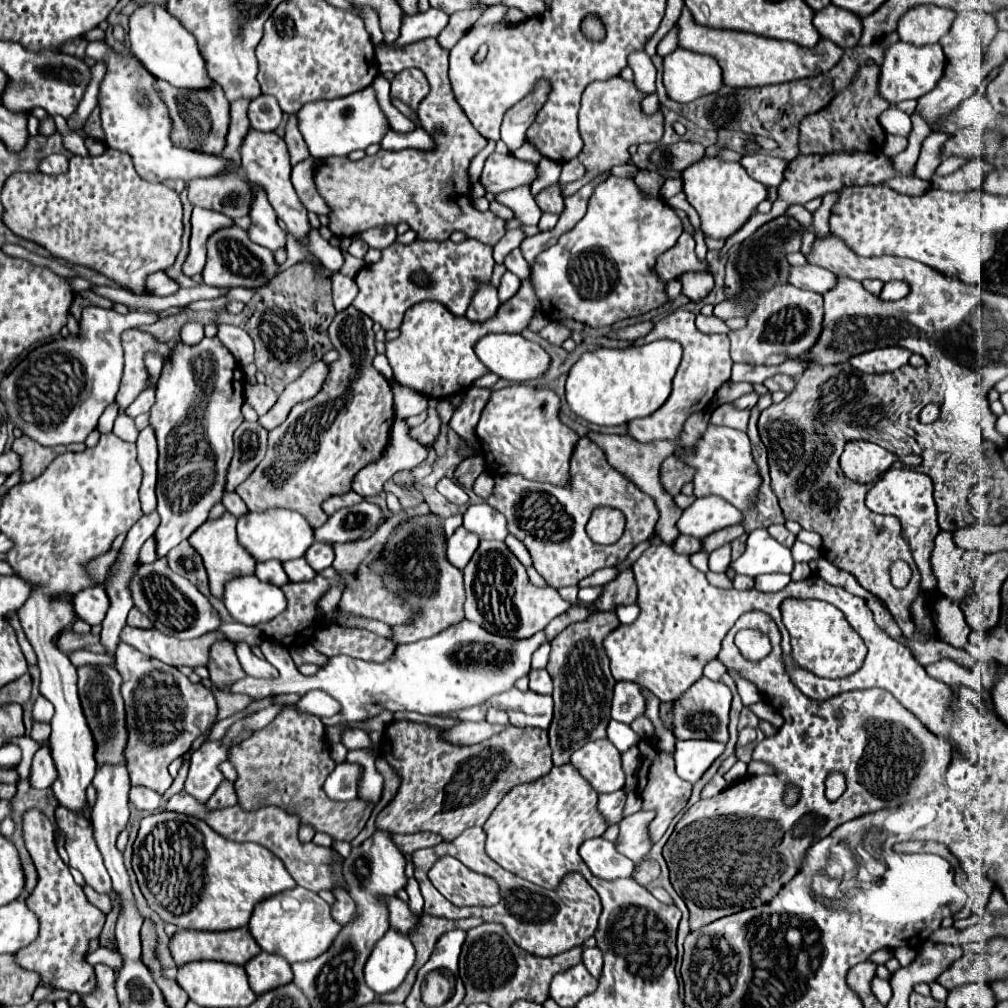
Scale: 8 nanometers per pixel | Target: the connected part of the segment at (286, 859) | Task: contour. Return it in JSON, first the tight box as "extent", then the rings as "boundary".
{"extent":[166,792,345,893],"boundary":[[[180,792],[171,797],[166,805],[168,811],[174,811],[177,813],[187,813],[187,815],[193,815],[193,817],[199,817],[199,819],[207,819],[207,825],[217,831],[219,835],[223,835],[225,839],[231,839],[231,841],[251,841],[251,843],[259,843],[263,847],[267,847],[269,851],[273,851],[285,865],[285,869],[289,871],[289,875],[297,881],[297,885],[309,889],[309,891],[315,891],[319,893],[321,889],[327,889],[331,891],[335,887],[335,881],[337,885],[345,887],[345,881],[343,881],[343,875],[341,875],[341,863],[333,863],[333,857],[337,853],[331,851],[331,847],[317,847],[315,843],[305,843],[301,845],[299,839],[297,839],[297,831],[299,831],[299,819],[285,813],[283,809],[277,809],[277,807],[263,807],[263,809],[257,809],[257,811],[243,811],[239,805],[235,807],[229,807],[229,809],[223,809],[223,811],[213,811],[213,813],[207,813],[205,805],[199,805],[191,795]]]}

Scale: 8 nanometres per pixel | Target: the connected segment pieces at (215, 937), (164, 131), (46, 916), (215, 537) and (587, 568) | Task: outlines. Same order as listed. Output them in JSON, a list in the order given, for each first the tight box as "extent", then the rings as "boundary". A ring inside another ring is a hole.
[{"extent":[169,927,261,965],"boundary":[[[247,927],[241,929],[233,929],[233,931],[195,931],[195,929],[179,929],[171,941],[169,941],[169,951],[175,959],[177,965],[185,965],[191,961],[203,961],[203,959],[211,959],[211,961],[225,961],[225,963],[235,963],[235,965],[243,965],[245,961],[249,961],[249,957],[255,957],[261,949],[255,943],[255,939],[251,937]]]},{"extent":[85,41,227,183],"boundary":[[[99,41],[89,43],[85,53],[87,57],[95,57],[97,61],[107,61],[107,75],[99,91],[105,143],[111,149],[129,153],[133,157],[137,173],[143,179],[157,183],[165,179],[191,181],[193,177],[211,177],[227,169],[227,161],[221,155],[203,155],[193,151],[189,153],[187,149],[175,147],[171,143],[171,121],[167,115],[167,107],[159,99],[159,91],[155,89],[155,77],[147,73],[147,69],[135,57],[119,57],[107,43]]]},{"extent":[15,809,105,995],"boundary":[[[27,809],[23,813],[23,841],[37,871],[37,885],[25,899],[25,905],[39,919],[39,937],[27,945],[27,949],[19,949],[19,953],[15,953],[15,963],[39,973],[39,985],[43,987],[65,989],[79,995],[91,993],[95,989],[95,971],[83,957],[89,941],[99,938],[105,915],[85,901],[87,897],[83,895],[83,889],[73,881],[67,865],[57,855],[53,823],[39,809]]]},{"extent":[189,513,257,597],"boundary":[[[223,513],[219,519],[209,519],[205,521],[191,537],[189,543],[195,547],[195,551],[203,557],[207,575],[211,577],[211,593],[215,597],[223,597],[223,587],[227,581],[239,575],[251,575],[255,571],[257,561],[239,545],[237,533],[235,533],[235,523],[237,519],[231,513]]]},{"extent":[487,437,659,589],"boundary":[[[587,437],[579,439],[571,457],[571,487],[537,483],[521,475],[501,475],[495,477],[495,489],[487,503],[507,517],[509,533],[527,547],[533,567],[547,581],[547,585],[555,589],[577,585],[597,569],[615,567],[625,561],[633,547],[653,535],[659,519],[655,501],[615,471],[607,463],[605,453]],[[595,507],[615,507],[627,517],[625,533],[617,543],[597,545],[585,533],[585,525]]]}]

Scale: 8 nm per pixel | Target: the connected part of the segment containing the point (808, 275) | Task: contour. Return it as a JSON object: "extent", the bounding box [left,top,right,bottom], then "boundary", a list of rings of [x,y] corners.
{"extent":[789,265,835,293],"boundary":[[[803,265],[803,267],[789,267],[789,279],[791,285],[799,287],[799,289],[809,289],[815,293],[825,293],[831,287],[835,287],[835,275],[819,265]]]}

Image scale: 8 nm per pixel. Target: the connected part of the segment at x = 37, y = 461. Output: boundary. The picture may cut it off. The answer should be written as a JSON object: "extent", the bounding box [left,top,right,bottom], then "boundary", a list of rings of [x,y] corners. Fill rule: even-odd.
{"extent":[11,437,86,483],"boundary":[[[19,437],[13,441],[11,449],[19,455],[21,459],[21,483],[27,483],[35,477],[39,477],[47,465],[61,453],[81,452],[86,449],[84,443],[73,443],[70,445],[59,445],[59,447],[43,447],[39,443],[35,443],[29,437]]]}

